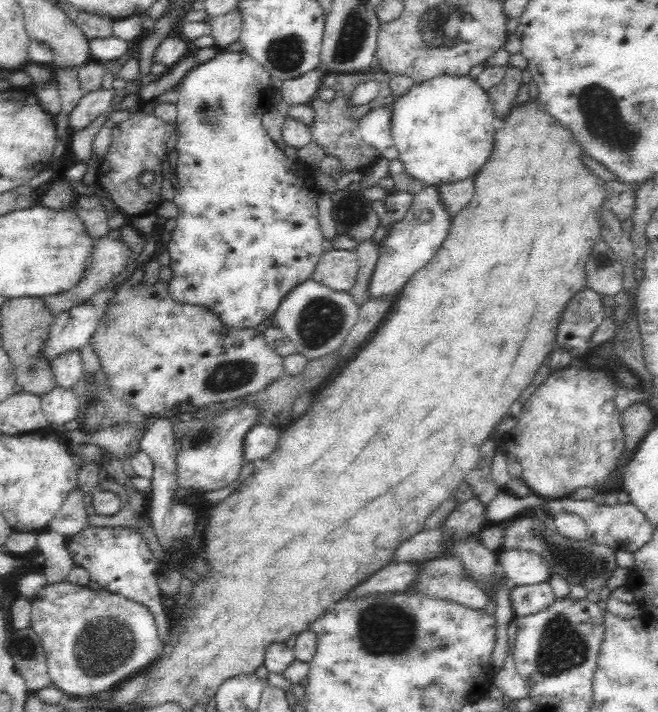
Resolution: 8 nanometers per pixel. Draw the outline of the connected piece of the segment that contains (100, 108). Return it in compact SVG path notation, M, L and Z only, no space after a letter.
M98 88L92 92L85 93L69 112L70 134L80 132L88 124L94 122L108 108L112 100L112 92L113 89L102 90Z

